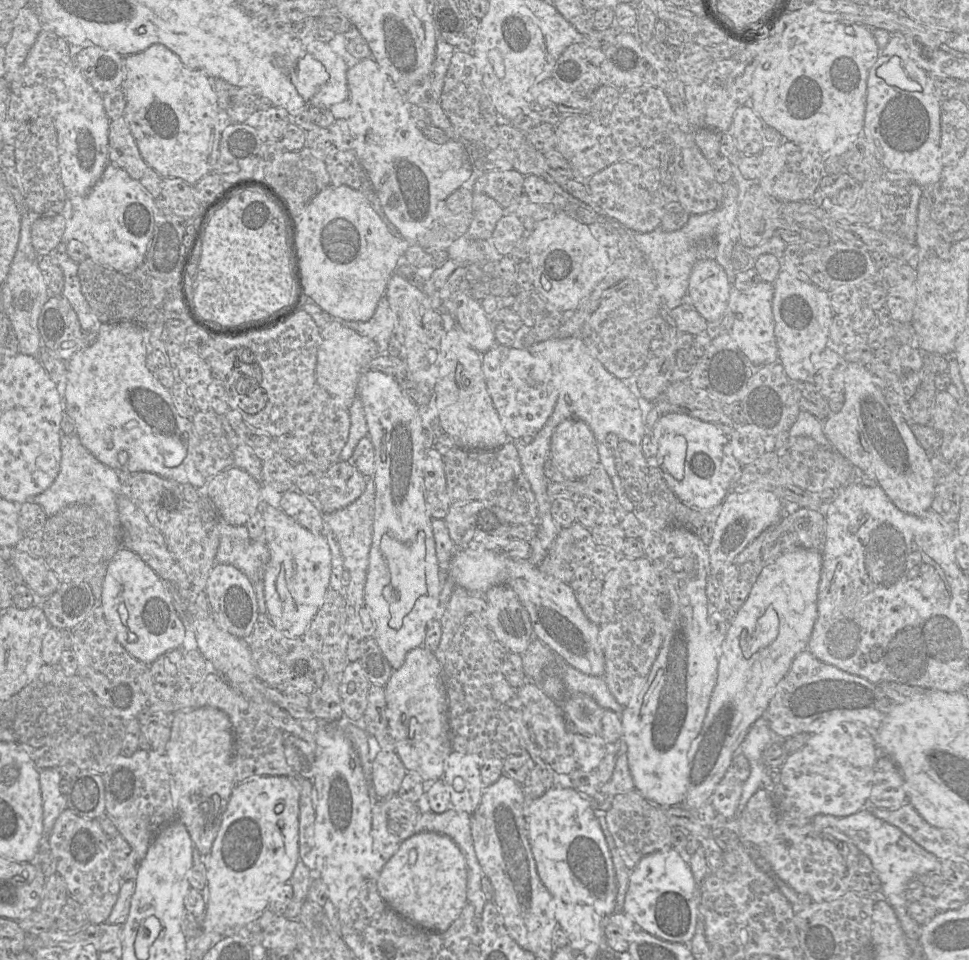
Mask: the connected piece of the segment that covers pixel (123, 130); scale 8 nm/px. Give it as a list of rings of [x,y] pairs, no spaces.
[[[123,116],[110,120],[108,155],[110,163],[125,170],[153,199],[160,195],[162,177],[143,160]]]

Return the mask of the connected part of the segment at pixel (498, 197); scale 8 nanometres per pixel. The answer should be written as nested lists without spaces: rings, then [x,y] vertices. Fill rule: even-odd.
[[[513,169],[490,171],[474,177],[472,191],[483,192],[505,209],[522,195],[524,177]]]

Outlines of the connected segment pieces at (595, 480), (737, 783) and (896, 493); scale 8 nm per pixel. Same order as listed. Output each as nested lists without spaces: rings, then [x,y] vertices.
[[[600,462],[583,479],[583,496],[596,504],[601,510],[618,510],[618,498],[612,481]]]
[[[730,769],[716,786],[710,799],[714,808],[728,820],[732,820],[738,808],[743,791],[741,782]]]
[[[848,363],[845,372],[844,403],[837,413],[831,413],[823,422],[823,432],[831,448],[843,456],[853,467],[874,475],[878,486],[901,511],[919,515],[931,508],[935,491],[935,479],[930,455],[919,444],[911,426],[886,402],[883,383],[874,377],[866,365]]]

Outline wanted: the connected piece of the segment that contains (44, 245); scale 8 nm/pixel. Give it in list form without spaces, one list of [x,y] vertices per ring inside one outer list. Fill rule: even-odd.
[[[65,215],[37,217],[31,226],[31,241],[37,255],[54,254],[63,242],[65,227]]]

